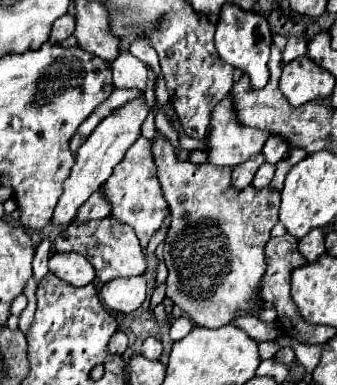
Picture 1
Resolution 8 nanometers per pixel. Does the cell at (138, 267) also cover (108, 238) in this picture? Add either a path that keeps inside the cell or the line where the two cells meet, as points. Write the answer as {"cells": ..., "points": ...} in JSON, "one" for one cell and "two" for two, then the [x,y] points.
{"cells":"one","points":[[122,251]]}

